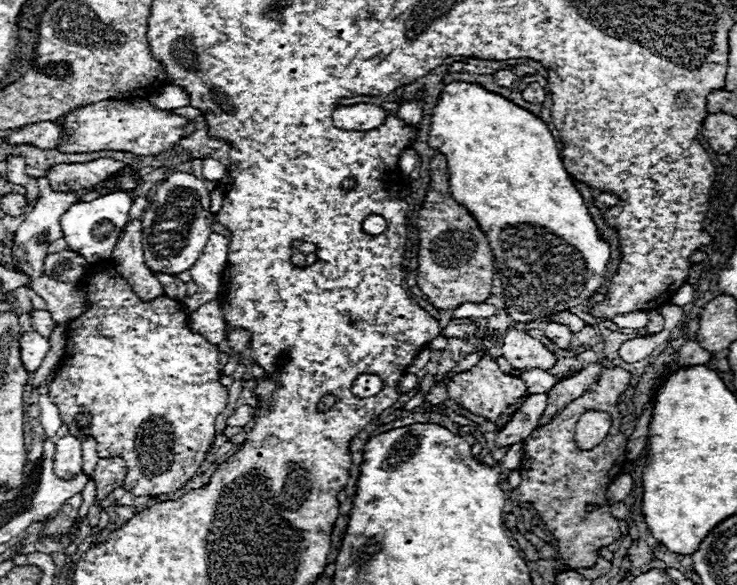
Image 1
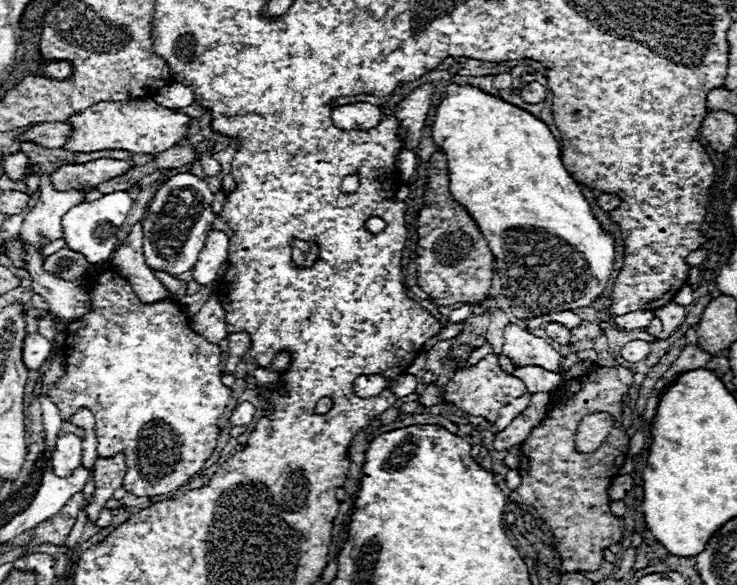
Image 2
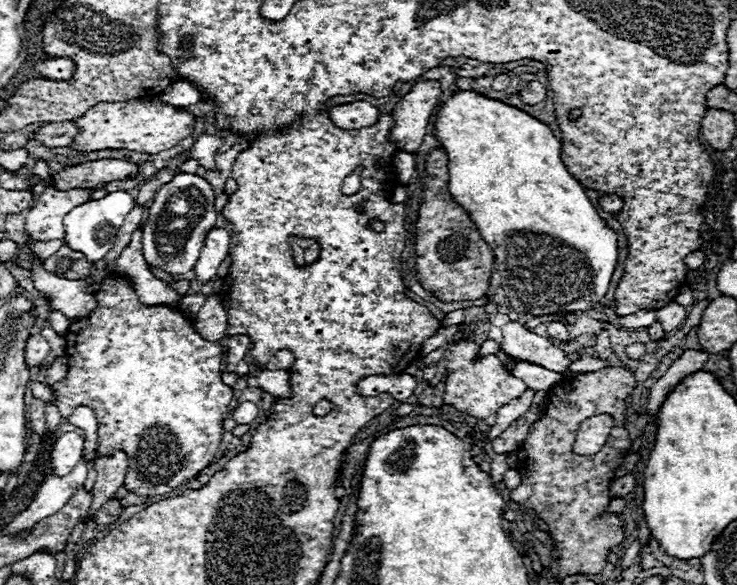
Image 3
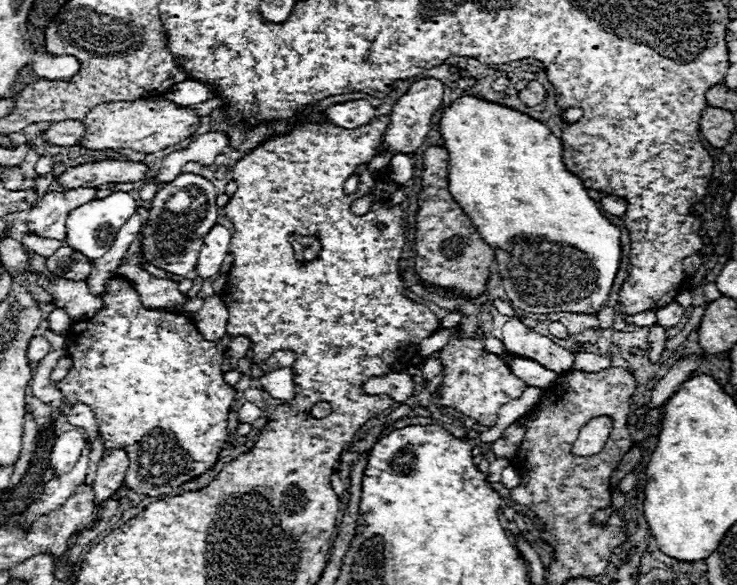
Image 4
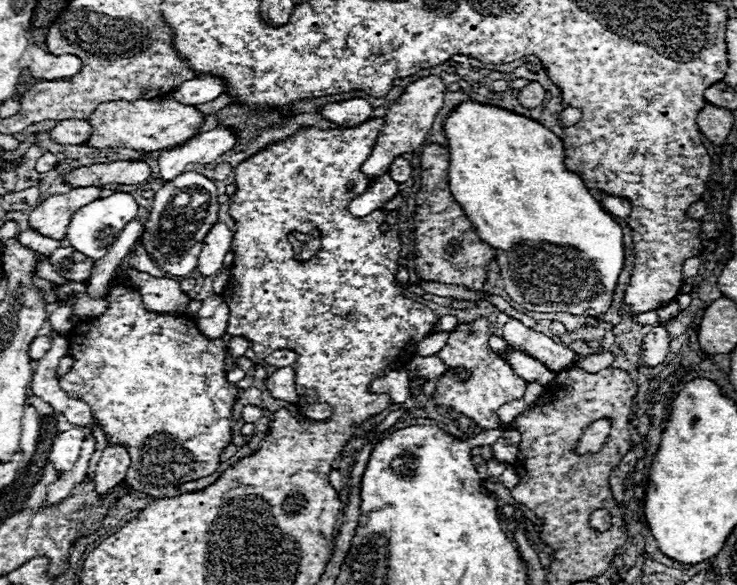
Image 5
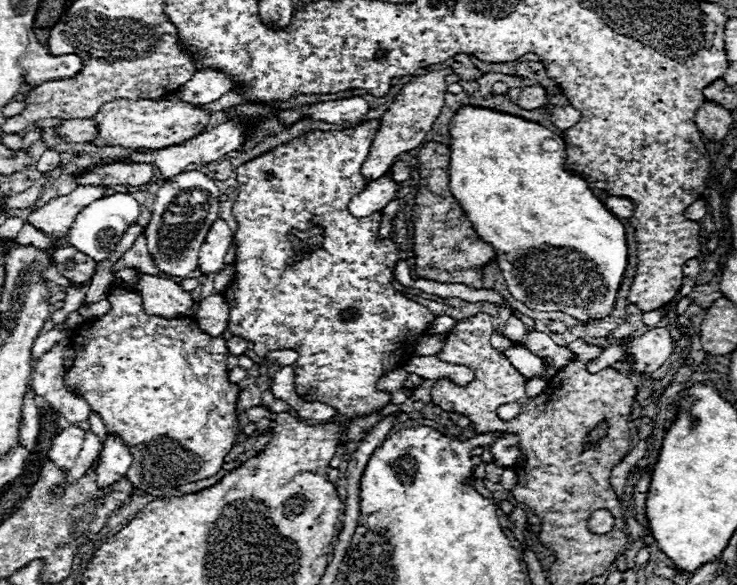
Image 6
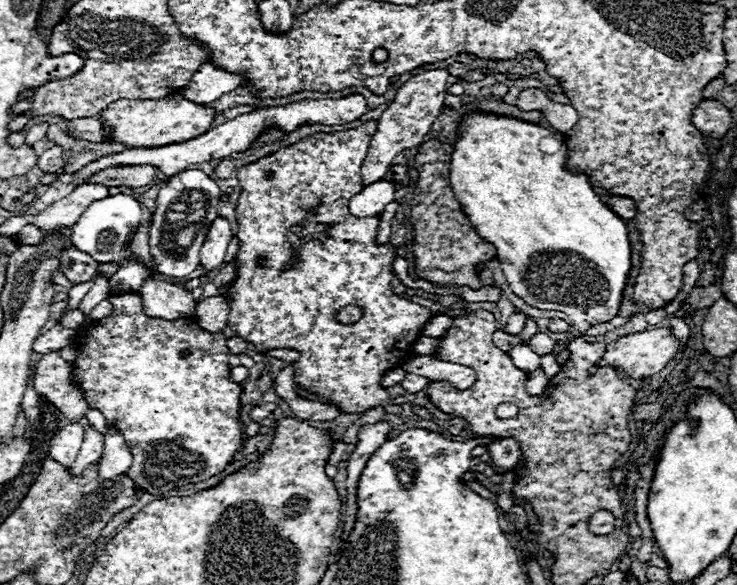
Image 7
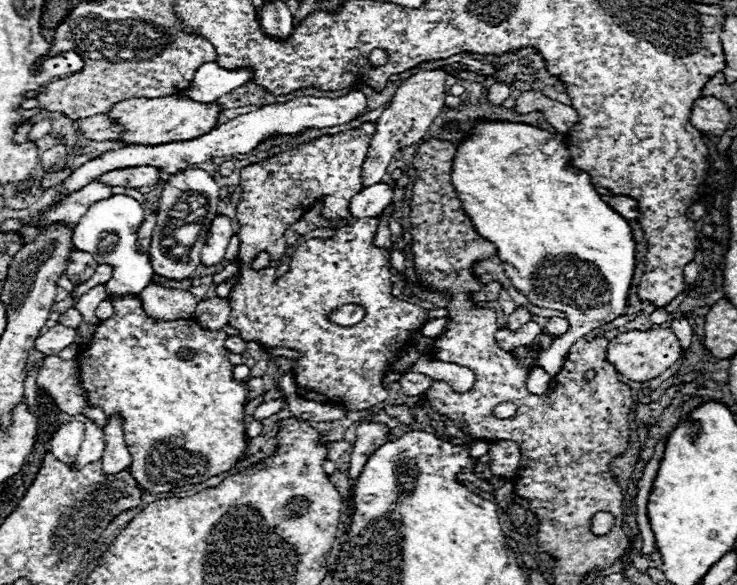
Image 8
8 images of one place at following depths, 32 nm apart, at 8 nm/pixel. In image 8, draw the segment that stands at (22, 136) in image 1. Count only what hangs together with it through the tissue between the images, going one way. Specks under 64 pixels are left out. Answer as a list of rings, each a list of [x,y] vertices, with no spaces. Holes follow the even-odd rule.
[[[96,114],[84,120],[78,120],[78,130],[84,134],[84,138],[88,140],[116,140],[120,128],[116,124],[112,124],[104,114]]]

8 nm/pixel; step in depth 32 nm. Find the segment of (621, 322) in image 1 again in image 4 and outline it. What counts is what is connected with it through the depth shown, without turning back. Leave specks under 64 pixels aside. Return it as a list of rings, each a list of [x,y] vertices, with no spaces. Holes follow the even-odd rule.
[[[652,310],[638,312],[638,314],[632,314],[632,316],[626,316],[624,322],[632,324],[632,326],[652,326],[656,322],[656,314]]]

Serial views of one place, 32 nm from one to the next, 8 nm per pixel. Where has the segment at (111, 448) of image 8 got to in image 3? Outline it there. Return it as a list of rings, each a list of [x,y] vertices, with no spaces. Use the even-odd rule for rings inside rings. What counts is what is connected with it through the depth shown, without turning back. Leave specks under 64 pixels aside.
[[[114,452],[112,456],[102,456],[94,464],[96,468],[96,484],[92,490],[92,504],[90,504],[90,516],[92,520],[96,518],[98,510],[102,508],[104,502],[108,502],[116,490],[124,484],[126,476],[126,454],[124,452]]]

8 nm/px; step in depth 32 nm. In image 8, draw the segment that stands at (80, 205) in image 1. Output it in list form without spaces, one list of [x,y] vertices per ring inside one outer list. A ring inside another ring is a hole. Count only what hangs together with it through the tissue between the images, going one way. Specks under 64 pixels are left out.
[[[116,194],[100,200],[88,208],[88,212],[74,224],[72,244],[76,250],[84,250],[94,256],[98,264],[114,266],[114,276],[106,284],[108,296],[138,296],[152,280],[154,270],[146,254],[136,252],[136,232],[144,220],[144,206],[126,194]]]

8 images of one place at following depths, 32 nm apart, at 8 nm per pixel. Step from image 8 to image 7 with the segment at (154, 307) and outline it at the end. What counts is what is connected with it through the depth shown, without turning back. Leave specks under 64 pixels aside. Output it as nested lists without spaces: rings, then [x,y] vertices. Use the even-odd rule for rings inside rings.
[[[148,276],[138,294],[142,298],[144,312],[148,316],[176,320],[176,318],[190,318],[194,314],[196,298],[188,290],[172,282]]]

